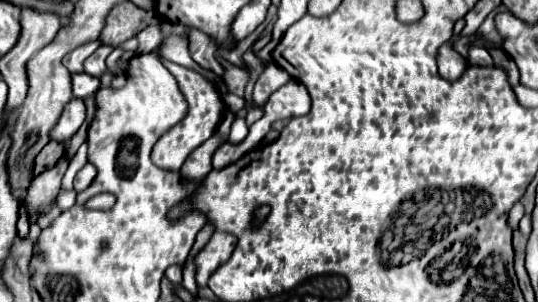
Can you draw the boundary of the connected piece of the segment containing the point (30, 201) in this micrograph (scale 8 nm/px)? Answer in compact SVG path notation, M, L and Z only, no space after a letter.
M67 151L63 153L63 157L57 161L55 167L47 169L45 173L41 173L39 177L33 179L31 187L29 187L29 193L25 197L25 207L27 211L45 211L49 209L49 203L55 199L55 195L59 193L59 185L61 185L61 179L63 179L63 173L67 171L69 167L69 159L67 159Z

